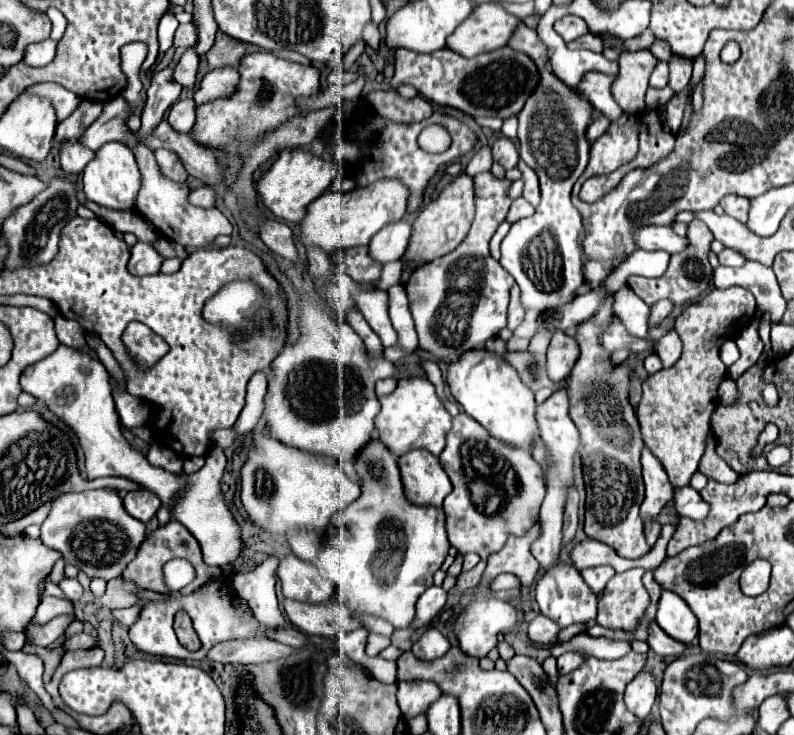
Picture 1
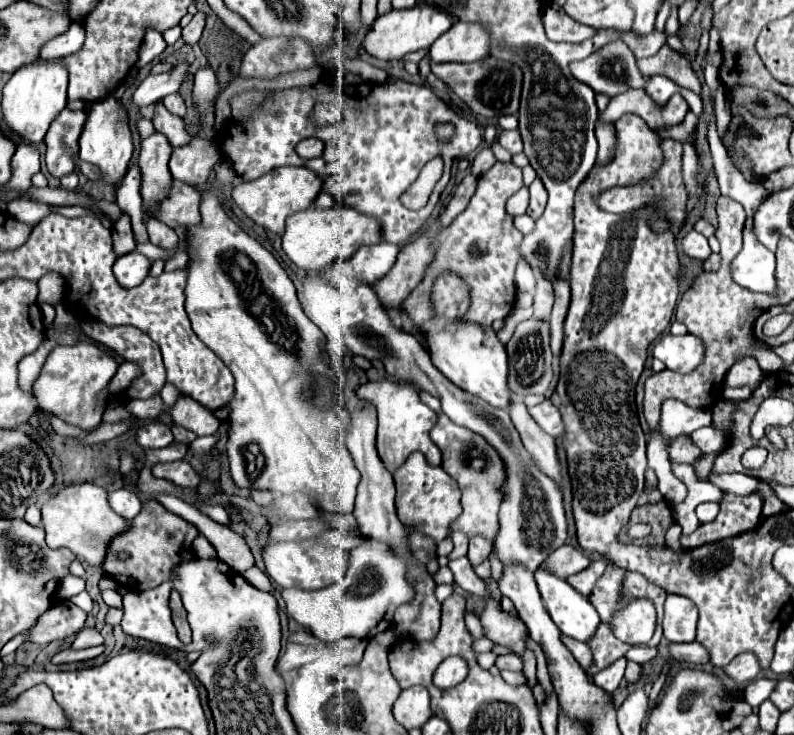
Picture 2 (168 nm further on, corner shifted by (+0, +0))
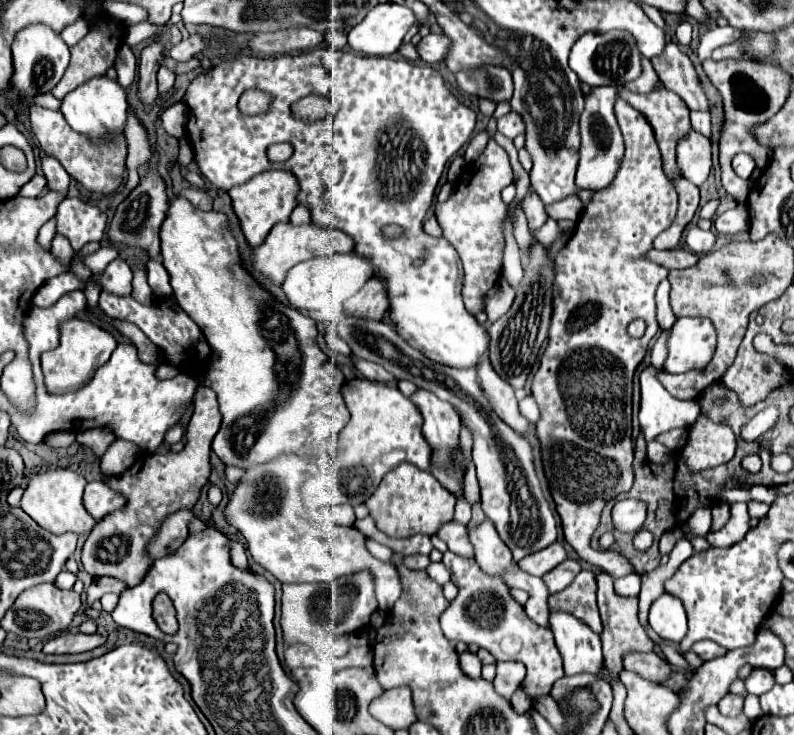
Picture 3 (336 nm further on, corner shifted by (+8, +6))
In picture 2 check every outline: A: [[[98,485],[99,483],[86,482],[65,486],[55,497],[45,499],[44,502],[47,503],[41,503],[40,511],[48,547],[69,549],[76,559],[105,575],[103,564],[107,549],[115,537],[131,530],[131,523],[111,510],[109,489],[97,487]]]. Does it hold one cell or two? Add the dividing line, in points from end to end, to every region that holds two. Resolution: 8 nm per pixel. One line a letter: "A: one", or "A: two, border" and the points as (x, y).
A: one

